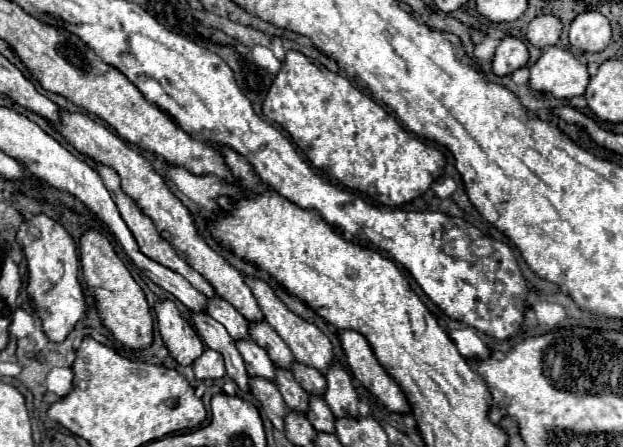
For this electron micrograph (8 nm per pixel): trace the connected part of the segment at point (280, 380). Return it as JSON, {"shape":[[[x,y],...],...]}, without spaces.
{"shape":[[[276,368],[276,388],[280,390],[286,406],[296,412],[296,414],[306,414],[308,412],[308,400],[310,396],[302,390],[302,386],[294,380],[290,370]]]}

